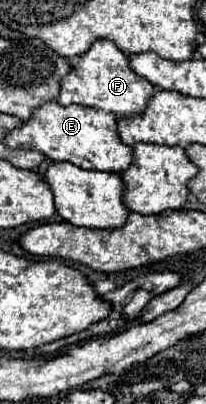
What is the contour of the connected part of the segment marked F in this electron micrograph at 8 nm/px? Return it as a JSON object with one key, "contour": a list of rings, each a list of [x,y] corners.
{"contour":[[[100,40],[92,44],[92,48],[80,56],[80,60],[72,66],[72,72],[62,78],[62,92],[58,96],[58,104],[70,106],[70,104],[84,104],[102,108],[108,112],[114,112],[116,116],[136,116],[146,110],[146,104],[154,96],[156,88],[146,78],[138,76],[130,64],[128,56],[114,46],[110,40]]]}

